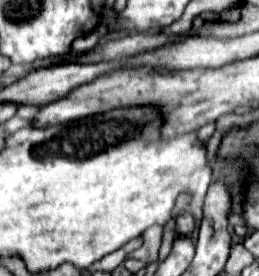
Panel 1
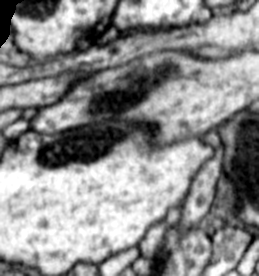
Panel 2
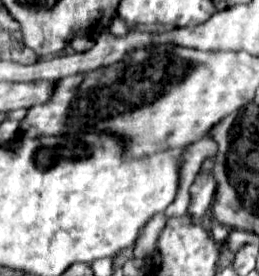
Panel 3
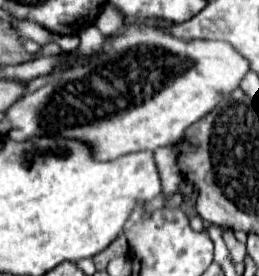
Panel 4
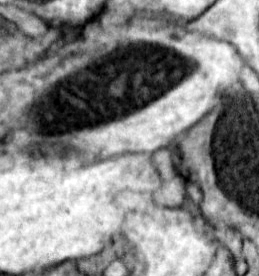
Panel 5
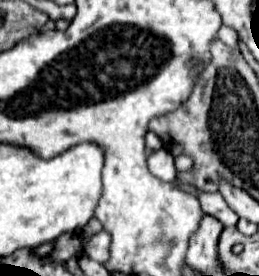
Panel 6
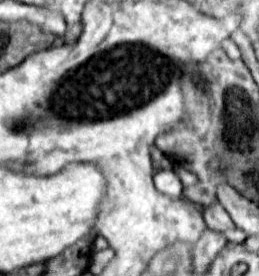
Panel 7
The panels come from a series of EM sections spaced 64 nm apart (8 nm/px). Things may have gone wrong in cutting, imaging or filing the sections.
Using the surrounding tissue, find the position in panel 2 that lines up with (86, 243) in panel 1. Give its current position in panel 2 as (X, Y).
(99, 243)

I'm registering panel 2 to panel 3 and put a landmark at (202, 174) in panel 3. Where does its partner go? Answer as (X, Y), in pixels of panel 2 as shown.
(204, 172)

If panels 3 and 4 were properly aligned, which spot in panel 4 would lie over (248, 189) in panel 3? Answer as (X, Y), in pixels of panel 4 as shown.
(236, 187)

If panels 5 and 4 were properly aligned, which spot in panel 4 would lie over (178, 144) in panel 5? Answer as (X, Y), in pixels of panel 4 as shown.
(175, 143)

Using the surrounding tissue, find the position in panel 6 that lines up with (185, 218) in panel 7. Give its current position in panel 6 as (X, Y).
(179, 199)

